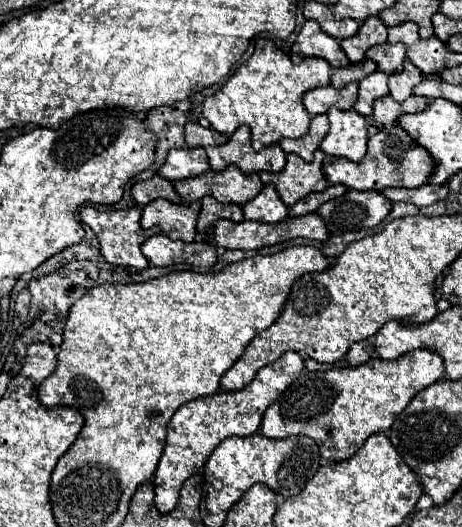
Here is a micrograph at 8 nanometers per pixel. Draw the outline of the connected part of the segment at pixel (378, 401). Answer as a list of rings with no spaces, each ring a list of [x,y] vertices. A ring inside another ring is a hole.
[[[417,349],[393,361],[371,359],[359,367],[343,367],[343,369],[327,369],[327,371],[305,369],[297,377],[297,381],[289,387],[289,391],[283,391],[283,395],[265,411],[261,421],[261,435],[269,439],[287,439],[293,435],[307,435],[319,445],[321,457],[325,457],[329,463],[349,459],[365,443],[369,435],[385,433],[395,421],[395,417],[405,409],[405,405],[409,405],[409,401],[421,389],[439,381],[443,373],[445,373],[443,359],[429,349]]]

